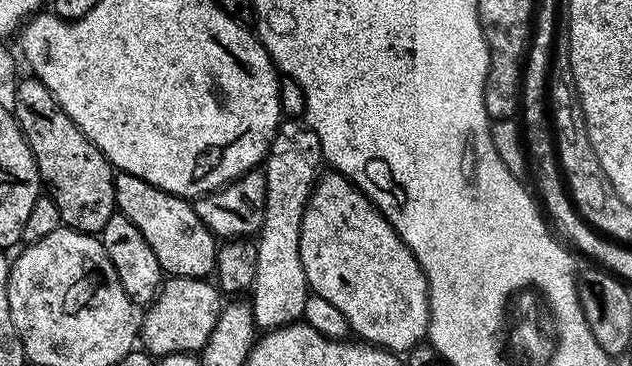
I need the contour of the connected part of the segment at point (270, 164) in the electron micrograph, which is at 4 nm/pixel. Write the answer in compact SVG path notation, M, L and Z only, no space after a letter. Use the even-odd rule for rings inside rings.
M296 119L282 121L263 163L265 175L264 216L263 224L255 238L257 268L251 289L253 298L250 297L249 300L258 329L270 330L287 326L298 321L305 313L306 300L311 291L306 282L303 262L299 257L299 232L302 230L302 218L306 202L319 176L321 170L319 164L322 165L322 162L322 146L319 144L319 138L315 135L315 132Z

